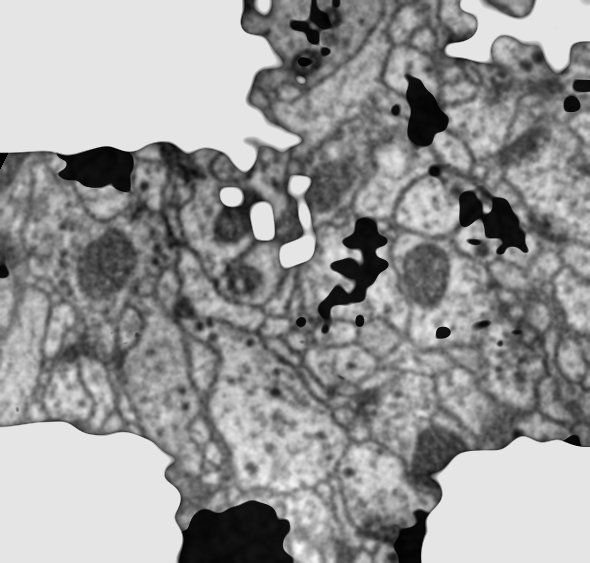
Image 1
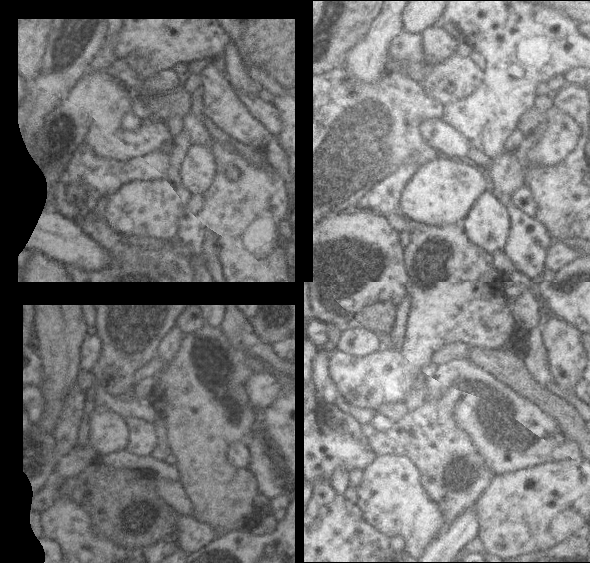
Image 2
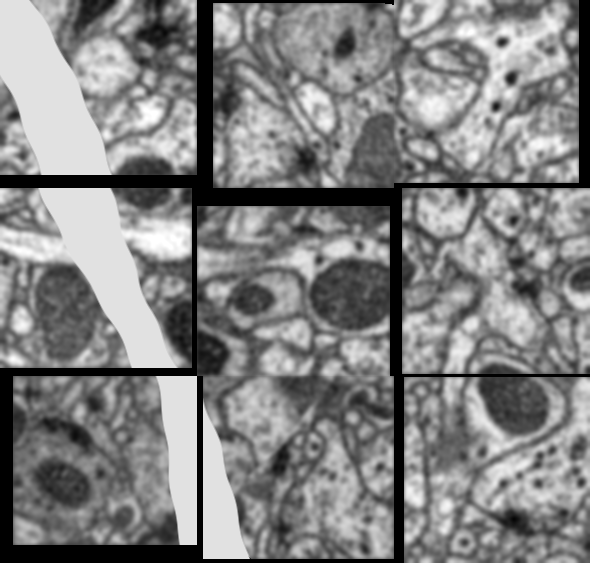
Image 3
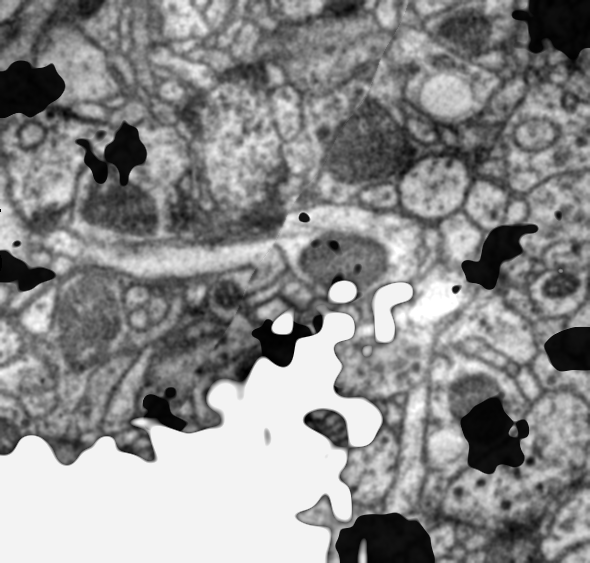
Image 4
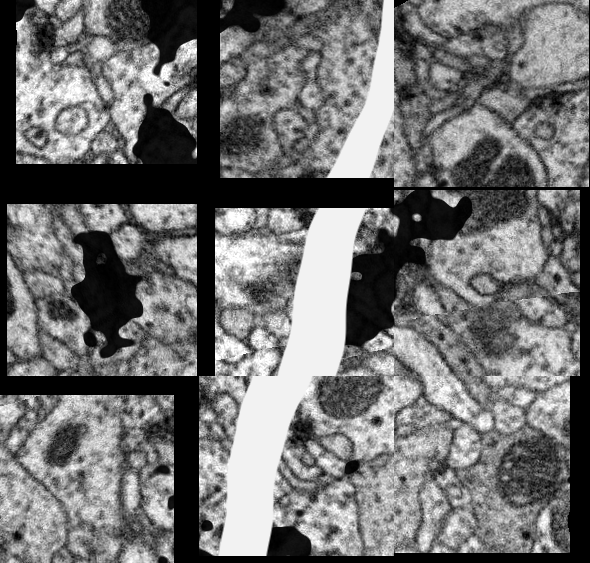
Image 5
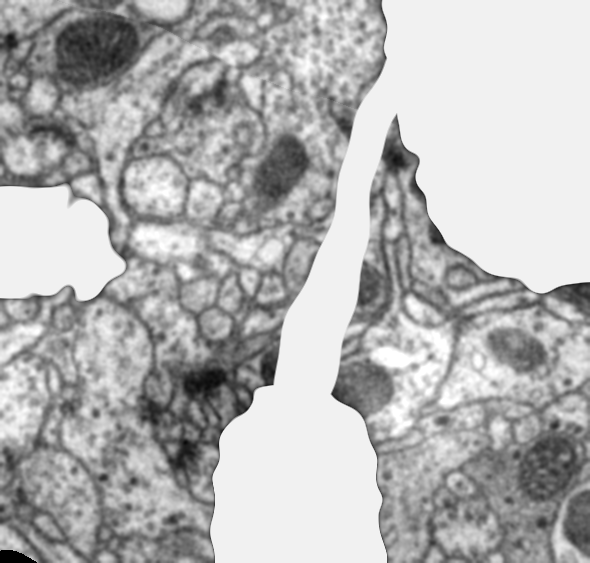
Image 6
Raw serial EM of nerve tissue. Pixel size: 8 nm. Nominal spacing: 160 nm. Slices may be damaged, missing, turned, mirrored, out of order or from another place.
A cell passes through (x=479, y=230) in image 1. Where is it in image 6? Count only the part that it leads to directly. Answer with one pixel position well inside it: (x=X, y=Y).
(x=84, y=191)

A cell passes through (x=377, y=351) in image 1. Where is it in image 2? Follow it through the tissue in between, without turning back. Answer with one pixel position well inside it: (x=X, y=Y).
(x=379, y=317)

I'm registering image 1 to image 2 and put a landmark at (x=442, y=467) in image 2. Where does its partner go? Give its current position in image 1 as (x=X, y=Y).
(x=420, y=459)

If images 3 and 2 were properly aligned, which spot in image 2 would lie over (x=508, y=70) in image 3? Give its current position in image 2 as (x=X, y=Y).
(x=516, y=60)

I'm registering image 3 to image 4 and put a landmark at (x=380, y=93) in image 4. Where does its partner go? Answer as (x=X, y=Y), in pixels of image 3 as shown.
(x=393, y=116)

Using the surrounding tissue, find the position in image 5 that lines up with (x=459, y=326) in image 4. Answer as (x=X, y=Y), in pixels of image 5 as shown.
(x=152, y=349)

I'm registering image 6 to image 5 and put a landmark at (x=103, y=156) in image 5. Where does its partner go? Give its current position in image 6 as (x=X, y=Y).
(x=78, y=183)

